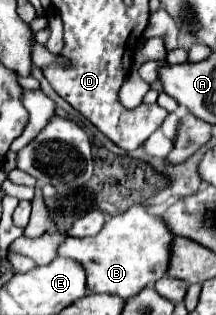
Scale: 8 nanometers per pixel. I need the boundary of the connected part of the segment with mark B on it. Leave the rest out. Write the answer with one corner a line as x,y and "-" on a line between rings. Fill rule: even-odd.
134,204
128,212
112,216
98,236
66,238
58,248
58,256
74,258
86,268
90,292
132,298
166,276
174,238
176,236
164,226
162,218
148,210
148,204

